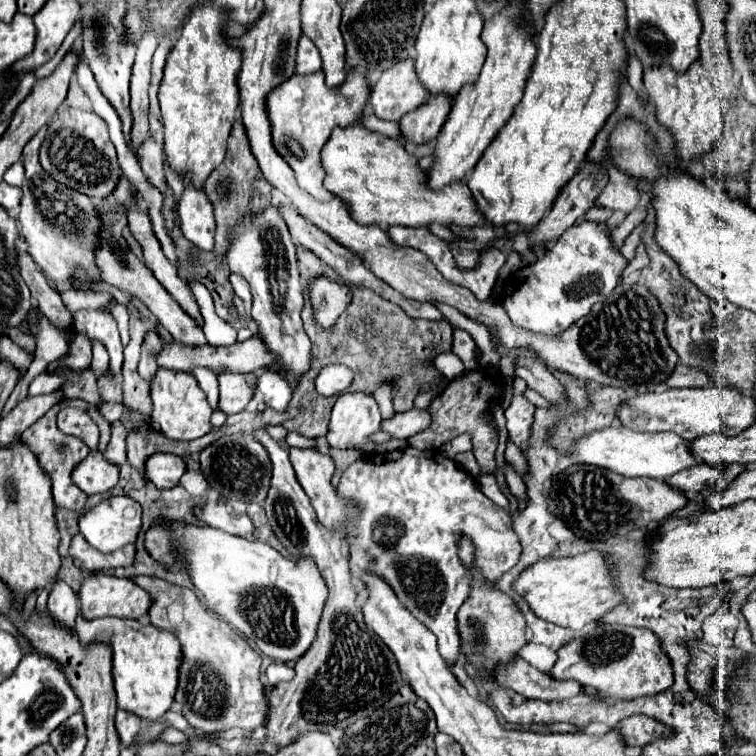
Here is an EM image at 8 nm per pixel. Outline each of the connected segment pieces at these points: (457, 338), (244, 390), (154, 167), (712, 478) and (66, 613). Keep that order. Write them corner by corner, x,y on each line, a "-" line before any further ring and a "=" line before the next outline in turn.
455,329
455,331
453,331
453,349
451,349
451,351
463,361
465,371
473,371
473,369
477,369
473,349
475,349
475,341
473,341
465,331
=
221,373
217,375
217,381
219,381
219,391
221,391
219,409
227,415
243,411
255,395
255,385
247,381
247,375
=
149,137
145,141
145,145
137,151
137,155
141,157
141,167
143,173
149,177
149,181
159,189
165,191
163,187
163,179
165,179
165,171
163,171
163,145
155,143
153,137
=
697,463
681,473
675,473
673,477
667,479
667,483
687,495
695,495
695,493
701,493
701,491
707,491
711,489
717,481
721,481
723,477
723,471
725,471
727,465
717,465
717,467
711,467
711,465
705,465
705,463
=
63,579
53,581
47,607
51,611
51,617
57,619
57,623
61,623
67,629
75,629
75,617
79,611
79,597

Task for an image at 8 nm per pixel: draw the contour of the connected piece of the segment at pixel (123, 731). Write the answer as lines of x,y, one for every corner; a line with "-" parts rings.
117,711
117,717
115,717
115,727
117,727
117,733
121,737
121,745
129,745
129,741
133,741
133,737
139,733
141,729
141,719
133,713
127,713
127,711

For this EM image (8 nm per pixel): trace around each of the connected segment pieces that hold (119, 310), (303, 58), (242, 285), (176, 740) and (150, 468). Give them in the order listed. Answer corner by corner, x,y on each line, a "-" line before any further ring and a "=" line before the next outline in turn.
117,303
117,305
111,307
111,315
115,317
115,321
119,325
121,341
123,341
123,346
126,346
129,343
129,314
127,307
123,303
=
309,37
299,39
299,49
297,49
297,73
309,75
321,69
321,55
319,49
313,45
=
231,273
229,281
231,281
235,295
239,297
239,299
243,299
245,303
249,303
249,301
251,301
251,293
249,293
249,283
247,283
247,281
243,279
241,275
235,275
235,273
=
168,727
161,733
159,739
163,739
163,741
169,744
181,744
186,741
186,736
175,728
=
155,453
147,461
147,481
151,481
157,489
171,489
179,485
185,471
185,459
171,453

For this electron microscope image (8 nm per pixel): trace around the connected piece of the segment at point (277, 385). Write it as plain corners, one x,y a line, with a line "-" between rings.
263,371
259,375
259,383
257,389
263,393
265,405
283,413
289,407
291,401
291,387
287,383
287,379
281,373
273,373
273,371

